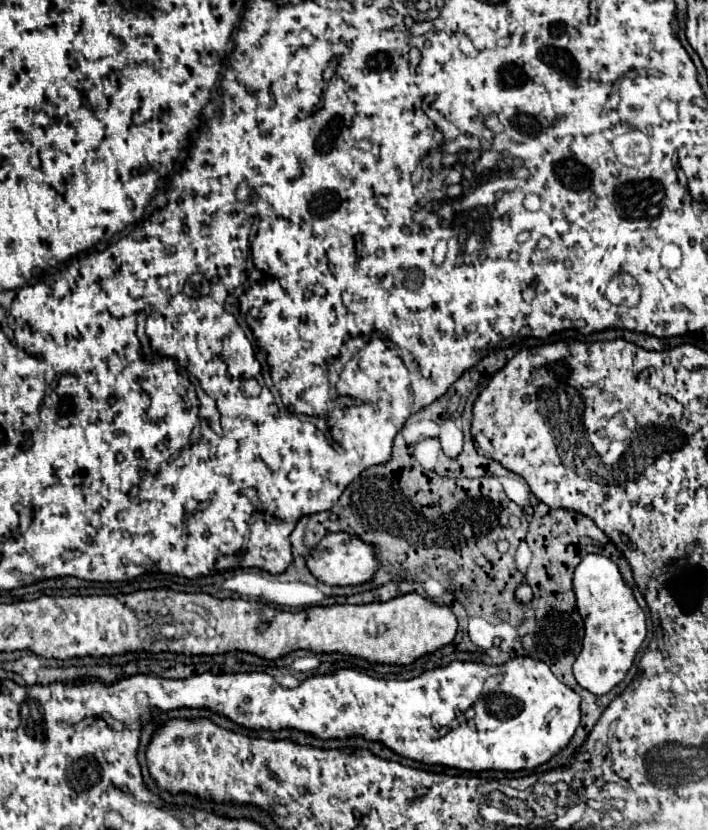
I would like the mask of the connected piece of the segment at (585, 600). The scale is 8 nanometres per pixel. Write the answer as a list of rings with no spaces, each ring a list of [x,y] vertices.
[[[598,553],[586,555],[576,567],[574,593],[586,629],[582,651],[574,663],[574,677],[580,687],[594,695],[604,695],[616,687],[632,667],[634,657],[646,639],[646,615],[636,603],[618,565]]]

